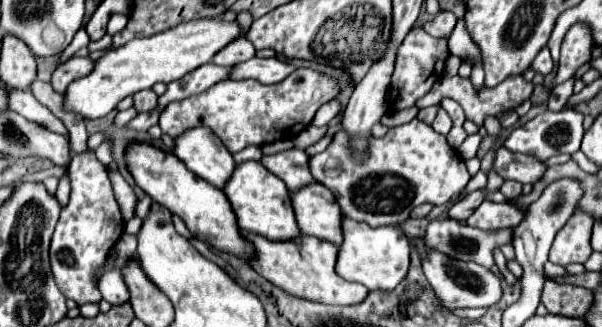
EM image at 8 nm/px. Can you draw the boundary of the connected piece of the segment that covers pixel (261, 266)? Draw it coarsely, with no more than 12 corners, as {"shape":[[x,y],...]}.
{"shape":[[300,235],[254,245],[254,271],[292,295],[324,305],[356,305],[364,285],[344,281],[338,247]]}

